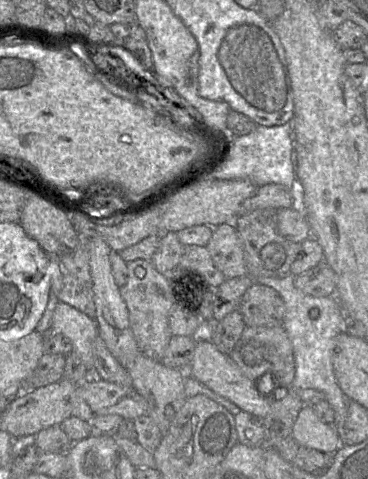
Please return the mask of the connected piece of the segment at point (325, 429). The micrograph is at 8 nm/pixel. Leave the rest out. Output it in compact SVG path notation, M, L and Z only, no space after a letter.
M304 405L292 429L292 437L300 445L332 455L341 446L341 439L334 428L322 422L312 406Z

